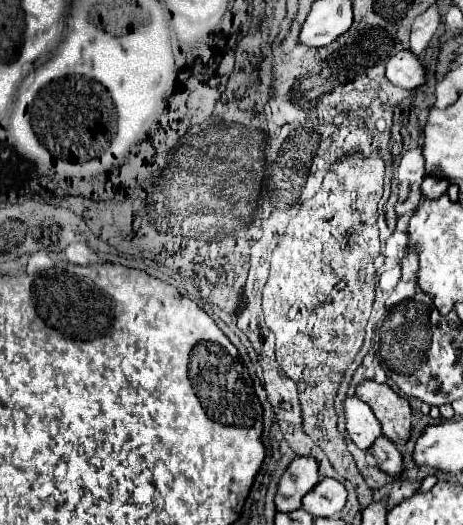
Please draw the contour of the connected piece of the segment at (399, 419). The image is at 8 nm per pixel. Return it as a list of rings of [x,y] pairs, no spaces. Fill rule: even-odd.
[[[363,381],[357,385],[355,393],[365,401],[383,427],[383,435],[393,443],[407,443],[411,437],[411,405],[407,399],[399,397],[389,385],[375,381]]]

